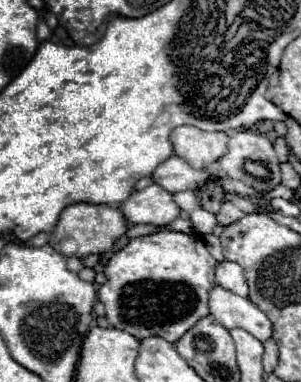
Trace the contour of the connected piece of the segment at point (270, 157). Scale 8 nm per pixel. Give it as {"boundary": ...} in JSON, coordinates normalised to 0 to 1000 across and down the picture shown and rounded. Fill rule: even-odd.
{"boundary":[[[764,340],[757,351],[764,351],[757,398],[724,419],[744,455],[777,471],[804,471],[811,482],[864,503],[910,497],[930,482],[930,424],[917,414],[904,372],[877,351],[837,340]],[[824,419],[870,419],[877,429],[890,429],[897,471],[870,471],[811,450],[811,424]]]}

